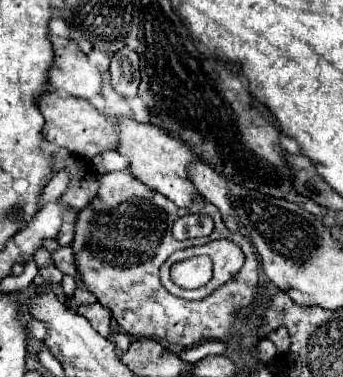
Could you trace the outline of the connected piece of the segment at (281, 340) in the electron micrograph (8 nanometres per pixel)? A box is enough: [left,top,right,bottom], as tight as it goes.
[268,326,290,354]

